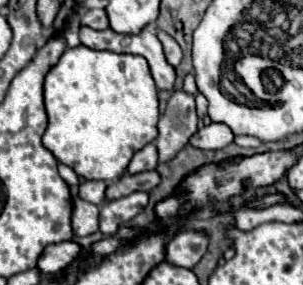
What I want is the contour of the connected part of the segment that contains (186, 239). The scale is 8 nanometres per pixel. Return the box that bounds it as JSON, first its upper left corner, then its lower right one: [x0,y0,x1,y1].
[165,229,209,269]

